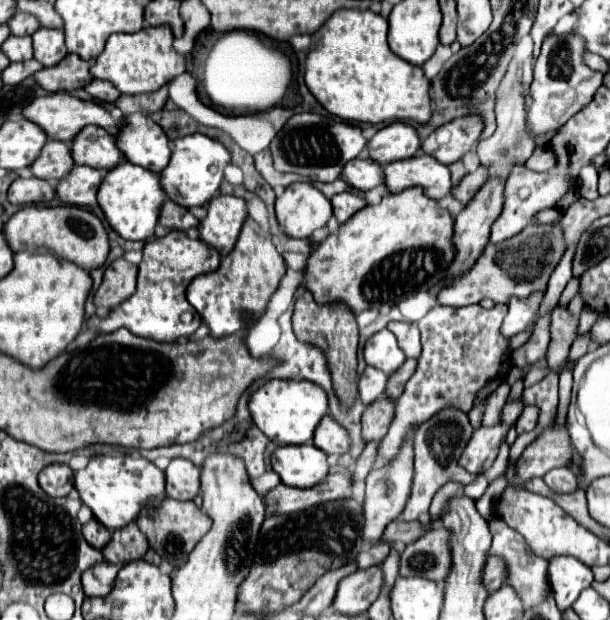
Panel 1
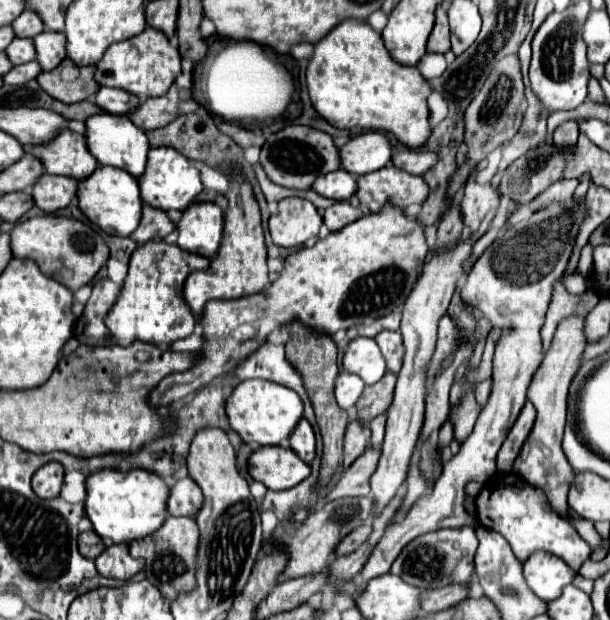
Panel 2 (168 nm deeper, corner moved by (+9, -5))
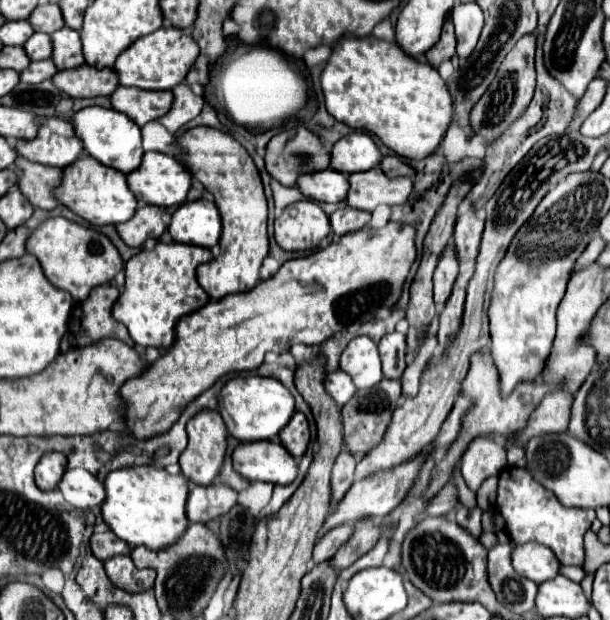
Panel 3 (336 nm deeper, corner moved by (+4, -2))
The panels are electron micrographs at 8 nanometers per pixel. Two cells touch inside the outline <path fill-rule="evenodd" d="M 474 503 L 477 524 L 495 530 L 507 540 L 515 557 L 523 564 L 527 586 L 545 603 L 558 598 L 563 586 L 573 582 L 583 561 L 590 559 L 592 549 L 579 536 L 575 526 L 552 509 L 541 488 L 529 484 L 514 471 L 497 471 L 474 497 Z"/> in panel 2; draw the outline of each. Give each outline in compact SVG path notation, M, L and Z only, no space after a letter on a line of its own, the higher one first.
M497 471L474 497L474 503L477 507L477 524L501 534L521 562L525 562L536 551L545 550L561 558L566 566L579 573L583 561L590 559L592 549L579 536L575 526L552 509L541 488L529 484L514 471Z
M545 550L531 554L522 564L527 586L545 603L549 602L549 599L558 598L563 586L571 584L576 576L561 558Z

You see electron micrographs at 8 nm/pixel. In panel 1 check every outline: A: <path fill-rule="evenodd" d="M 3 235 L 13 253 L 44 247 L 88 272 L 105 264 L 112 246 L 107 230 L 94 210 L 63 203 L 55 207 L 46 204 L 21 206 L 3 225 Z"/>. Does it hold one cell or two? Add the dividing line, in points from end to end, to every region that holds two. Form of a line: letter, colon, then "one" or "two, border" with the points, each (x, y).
A: one

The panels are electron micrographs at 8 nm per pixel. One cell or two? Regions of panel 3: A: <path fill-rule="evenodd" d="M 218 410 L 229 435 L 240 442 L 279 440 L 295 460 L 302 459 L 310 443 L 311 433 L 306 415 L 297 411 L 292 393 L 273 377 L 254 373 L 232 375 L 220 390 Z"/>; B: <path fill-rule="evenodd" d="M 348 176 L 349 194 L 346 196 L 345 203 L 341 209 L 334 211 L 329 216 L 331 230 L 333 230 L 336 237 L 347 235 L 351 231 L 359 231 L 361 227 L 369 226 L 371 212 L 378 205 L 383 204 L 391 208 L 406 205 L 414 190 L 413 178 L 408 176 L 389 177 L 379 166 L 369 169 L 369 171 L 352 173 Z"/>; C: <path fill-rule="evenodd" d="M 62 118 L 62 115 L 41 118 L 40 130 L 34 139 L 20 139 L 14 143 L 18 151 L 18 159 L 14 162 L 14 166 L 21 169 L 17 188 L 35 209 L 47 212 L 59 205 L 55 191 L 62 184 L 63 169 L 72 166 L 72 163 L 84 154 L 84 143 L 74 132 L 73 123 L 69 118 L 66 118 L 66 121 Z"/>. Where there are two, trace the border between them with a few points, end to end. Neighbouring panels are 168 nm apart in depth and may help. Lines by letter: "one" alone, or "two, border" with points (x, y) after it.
A: two, border (296, 410), (291, 419), (279, 432), (278, 438)
B: two, border (345, 203), (358, 208), (370, 212)
C: two, border (18, 156), (20, 155), (49, 166), (57, 166), (62, 170)

